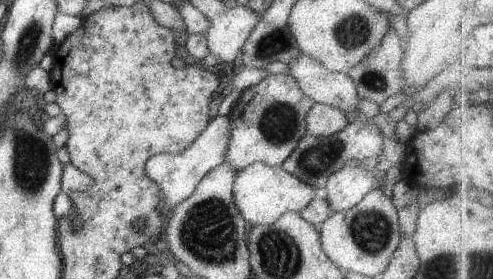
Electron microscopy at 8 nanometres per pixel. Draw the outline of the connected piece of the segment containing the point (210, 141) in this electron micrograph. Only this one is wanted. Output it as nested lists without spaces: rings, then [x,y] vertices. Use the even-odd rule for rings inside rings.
[[[213,114],[206,128],[180,154],[156,153],[147,158],[144,170],[146,176],[159,186],[163,196],[163,206],[160,208],[163,215],[168,215],[181,200],[188,198],[204,174],[223,161],[230,138],[230,123],[228,115]]]

